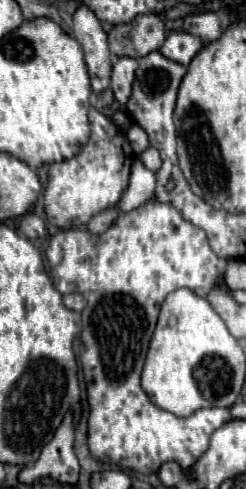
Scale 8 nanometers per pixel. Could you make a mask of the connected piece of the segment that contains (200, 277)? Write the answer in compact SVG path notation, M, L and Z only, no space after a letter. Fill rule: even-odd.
M148 201L142 207L122 213L112 227L102 235L92 235L84 229L62 229L58 231L46 249L50 277L56 289L66 293L80 293L86 299L86 309L82 311L82 347L80 361L84 369L84 381L88 391L88 449L90 453L102 461L120 465L124 469L134 469L138 473L156 473L158 467L166 461L176 461L184 469L188 469L206 449L210 435L230 421L230 411L212 407L198 409L190 417L176 417L164 409L158 409L148 395L140 387L140 371L144 367L144 357L148 351L150 337L156 327L156 319L160 313L160 305L164 297L176 289L192 289L198 297L206 297L212 285L224 277L226 259L220 259L208 245L206 233L184 221L180 213L168 203L162 205L158 201ZM88 263L94 265L104 277L102 289L88 295Z

